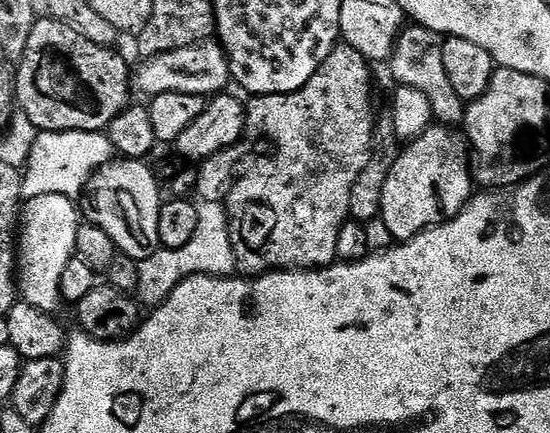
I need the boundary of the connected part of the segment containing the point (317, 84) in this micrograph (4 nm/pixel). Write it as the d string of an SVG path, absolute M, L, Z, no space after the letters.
M340 42L303 88L272 96L252 95L246 101L246 123L264 124L271 131L275 153L261 161L255 172L240 175L225 201L231 243L235 245L238 267L247 271L244 273L325 268L336 263L337 234L341 234L341 226L351 215L349 194L353 182L361 178L361 170L365 170L373 155L371 134L375 130L375 112L371 109L371 68L361 53Z

